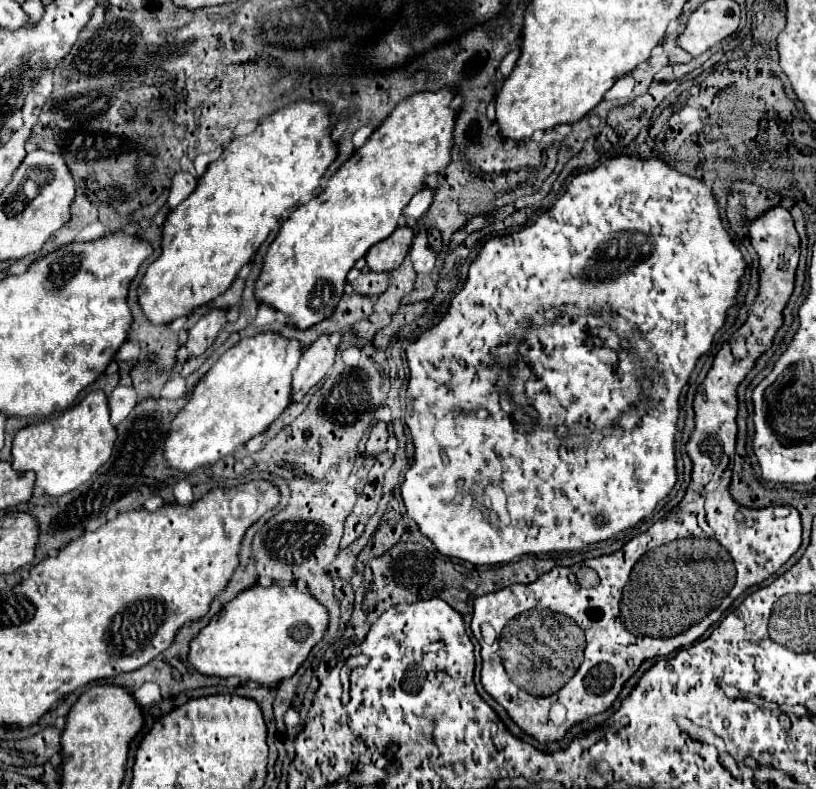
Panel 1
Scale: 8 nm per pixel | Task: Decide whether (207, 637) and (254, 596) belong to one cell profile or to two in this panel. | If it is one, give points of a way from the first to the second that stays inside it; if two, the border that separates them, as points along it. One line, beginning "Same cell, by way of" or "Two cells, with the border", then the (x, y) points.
Same cell, by way of (216, 642), (237, 614)

